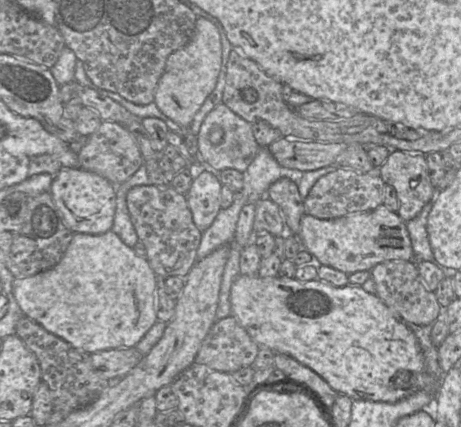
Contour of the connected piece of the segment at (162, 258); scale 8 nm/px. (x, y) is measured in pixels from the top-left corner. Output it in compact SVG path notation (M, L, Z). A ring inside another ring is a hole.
M141 185L131 188L126 197L127 206L132 223L147 251L147 261L157 276L164 279L170 276L185 277L198 261L197 251L200 245L202 232L193 221L186 195L178 193L173 187Z

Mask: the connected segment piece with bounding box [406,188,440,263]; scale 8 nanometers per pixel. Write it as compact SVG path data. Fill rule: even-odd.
M434 188L431 200L423 207L415 218L406 222L406 228L410 236L414 254L413 261L415 263L422 260L431 262L435 261L427 232L427 220L439 193L440 190Z

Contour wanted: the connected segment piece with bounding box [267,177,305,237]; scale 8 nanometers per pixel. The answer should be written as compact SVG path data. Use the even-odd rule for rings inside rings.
M282 177L270 185L267 197L279 206L289 233L298 237L301 218L305 214L298 185L291 179Z

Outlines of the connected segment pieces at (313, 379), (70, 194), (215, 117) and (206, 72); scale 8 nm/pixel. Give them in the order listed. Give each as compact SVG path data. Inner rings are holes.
M275 353L274 367L283 371L287 375L286 379L294 383L304 384L313 389L321 396L327 407L332 411L331 408L338 392L332 389L315 371L284 353Z
M82 168L63 169L52 181L49 192L63 221L73 233L103 234L112 229L116 211L116 186Z
M223 103L217 105L205 116L196 138L199 157L204 166L218 173L227 168L245 172L260 149L253 135L252 124L234 113ZM215 125L220 126L224 131L223 139L218 144L211 143L209 139L210 129Z
M198 17L190 41L168 56L155 90L154 103L165 116L183 127L189 127L195 114L214 90L221 63L222 44L219 31L209 20Z

